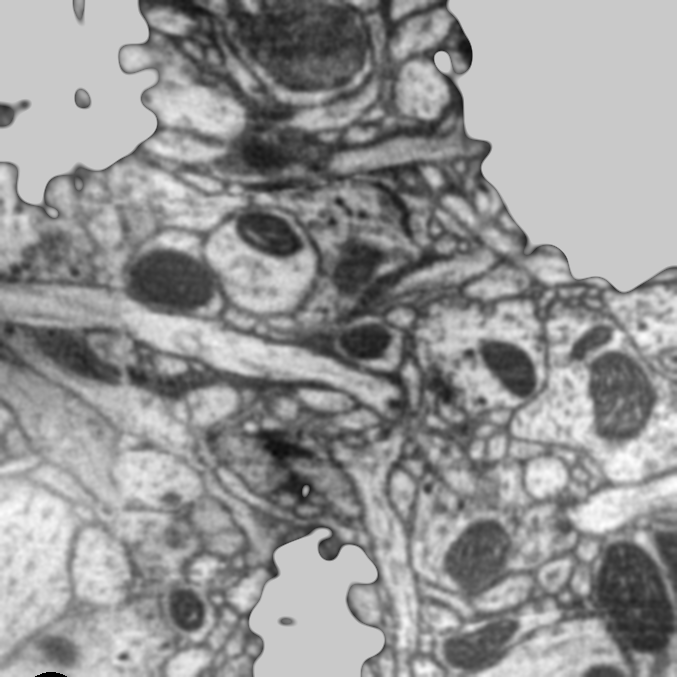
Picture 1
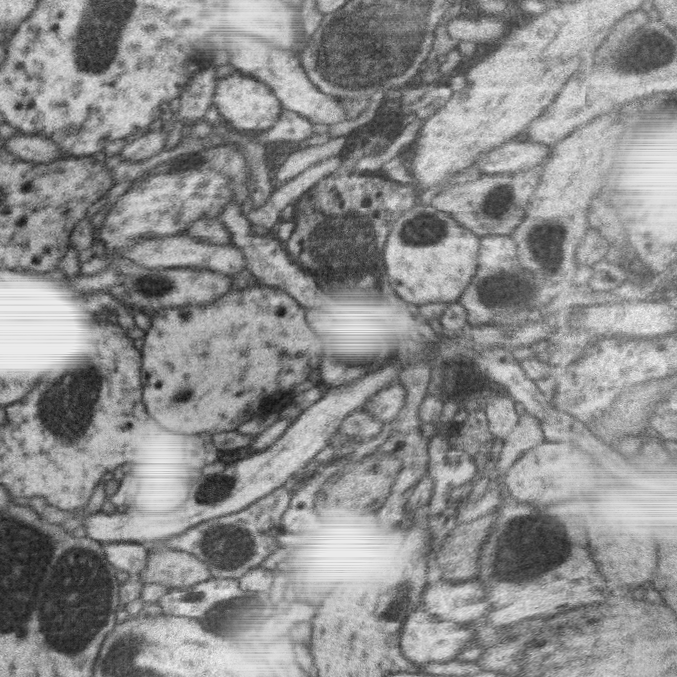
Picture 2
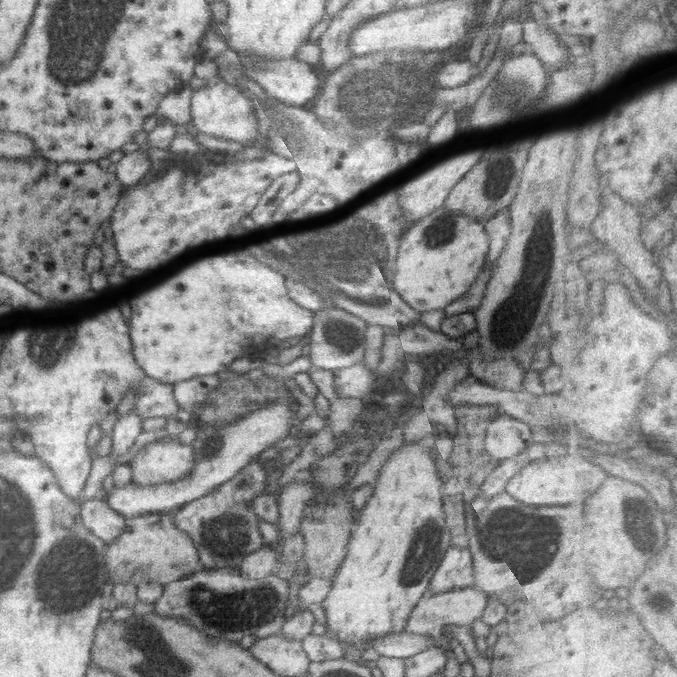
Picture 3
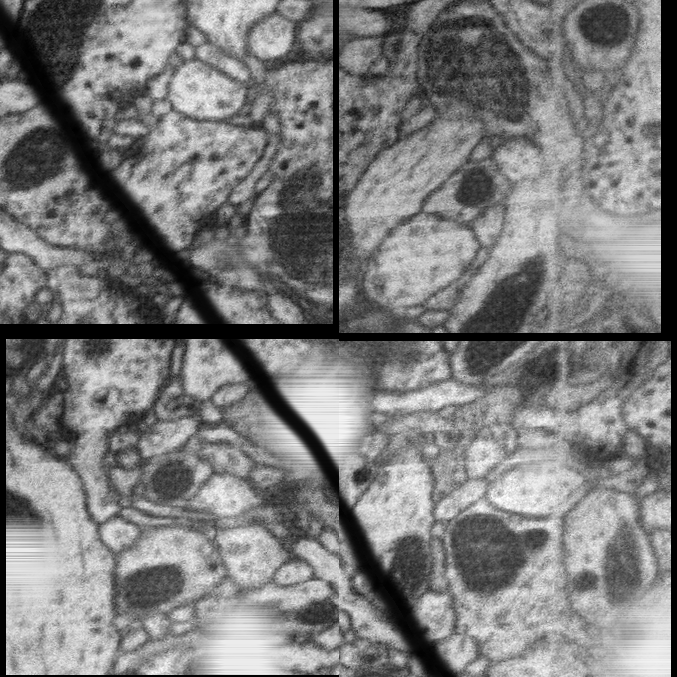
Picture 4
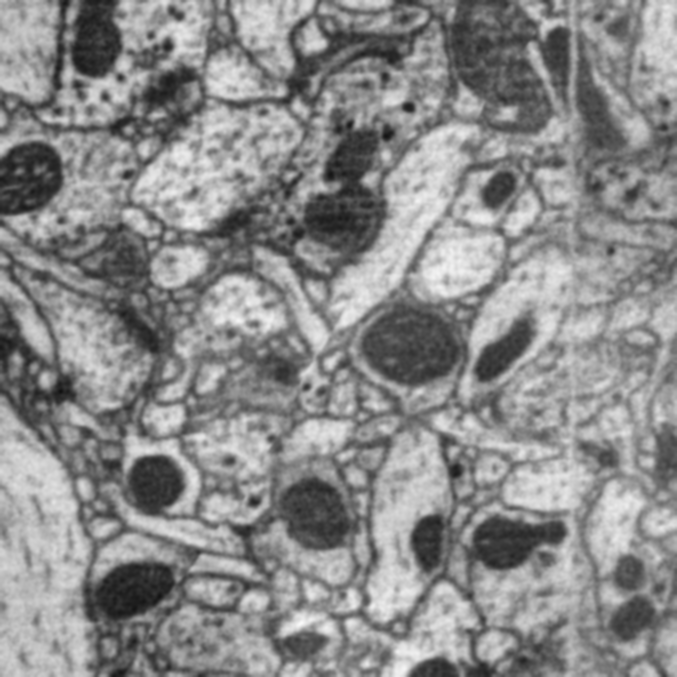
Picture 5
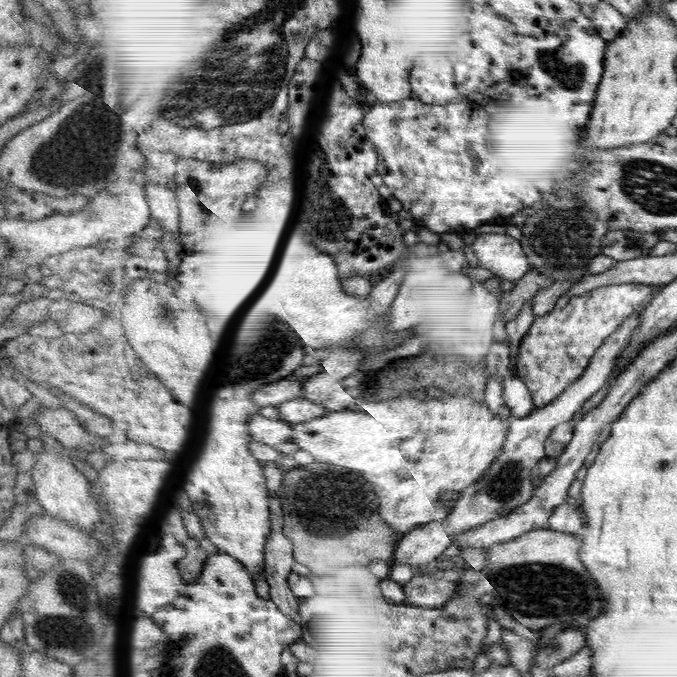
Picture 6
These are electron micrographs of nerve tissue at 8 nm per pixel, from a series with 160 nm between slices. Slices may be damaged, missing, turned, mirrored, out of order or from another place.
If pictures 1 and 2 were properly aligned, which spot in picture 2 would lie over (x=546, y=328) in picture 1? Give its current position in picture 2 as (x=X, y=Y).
(x=143, y=348)

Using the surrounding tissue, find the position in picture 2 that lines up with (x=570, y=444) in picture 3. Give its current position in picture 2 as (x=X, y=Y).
(x=562, y=434)

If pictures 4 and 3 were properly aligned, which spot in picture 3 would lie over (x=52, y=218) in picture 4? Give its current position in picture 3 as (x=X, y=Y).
(x=29, y=271)

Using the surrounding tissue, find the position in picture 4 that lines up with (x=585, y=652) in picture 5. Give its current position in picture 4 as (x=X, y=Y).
(x=565, y=657)

